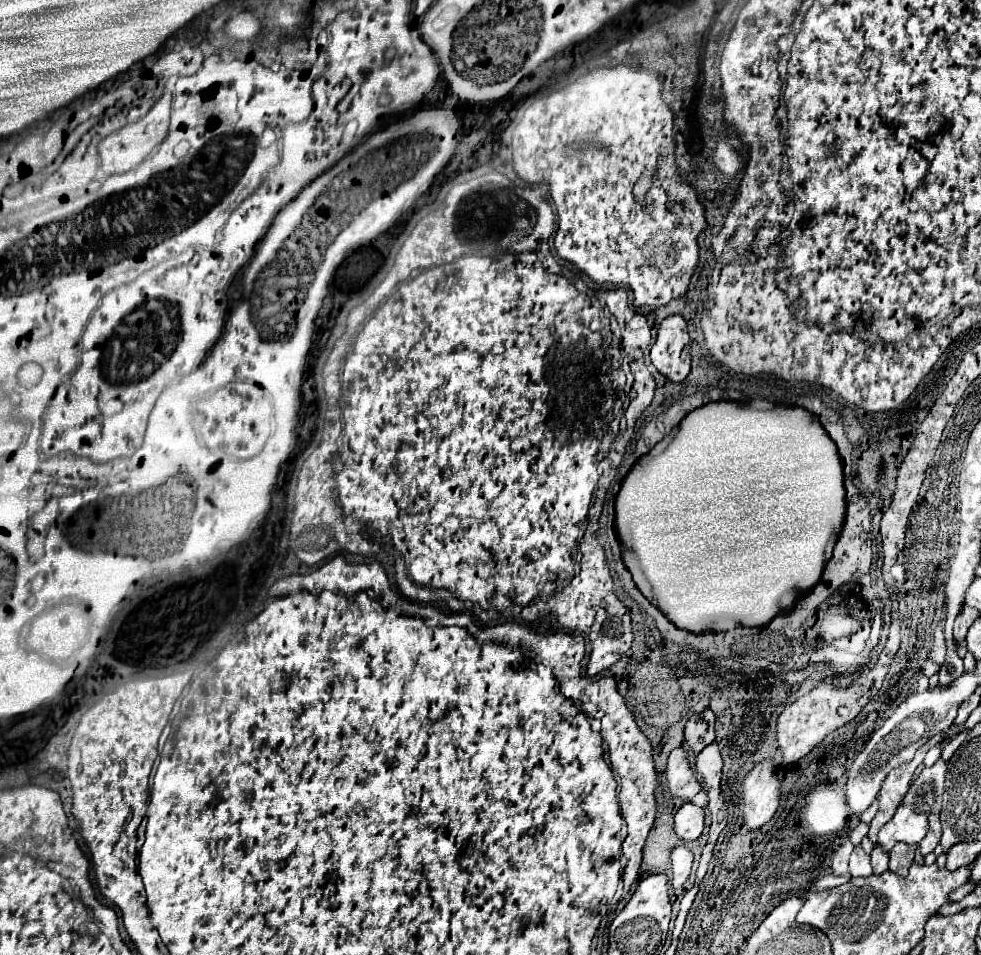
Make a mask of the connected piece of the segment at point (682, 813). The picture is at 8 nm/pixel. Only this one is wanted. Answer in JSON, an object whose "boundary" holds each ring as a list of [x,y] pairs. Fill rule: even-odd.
{"boundary":[[[684,803],[674,815],[674,829],[682,841],[694,841],[704,831],[704,809],[694,803]]]}

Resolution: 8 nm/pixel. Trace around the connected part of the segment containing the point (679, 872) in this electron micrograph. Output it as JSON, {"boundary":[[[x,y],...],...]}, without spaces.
{"boundary":[[[680,845],[672,851],[672,873],[670,873],[672,887],[680,889],[686,883],[690,869],[692,869],[692,863],[694,863],[694,855],[688,847]]]}

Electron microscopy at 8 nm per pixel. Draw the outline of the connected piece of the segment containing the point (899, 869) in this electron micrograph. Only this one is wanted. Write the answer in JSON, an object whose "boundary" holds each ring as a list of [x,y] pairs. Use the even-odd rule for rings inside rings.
{"boundary":[[[898,843],[892,851],[890,851],[890,871],[898,873],[900,877],[906,877],[908,873],[908,867],[912,865],[914,861],[914,851],[916,851],[916,845],[906,845],[906,843]]]}

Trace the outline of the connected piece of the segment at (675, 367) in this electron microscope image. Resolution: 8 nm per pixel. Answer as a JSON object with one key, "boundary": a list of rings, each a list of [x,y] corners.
{"boundary":[[[680,315],[666,317],[658,327],[658,339],[652,345],[652,365],[670,381],[684,381],[690,373],[690,363],[682,361],[682,351],[688,345],[688,327]]]}

